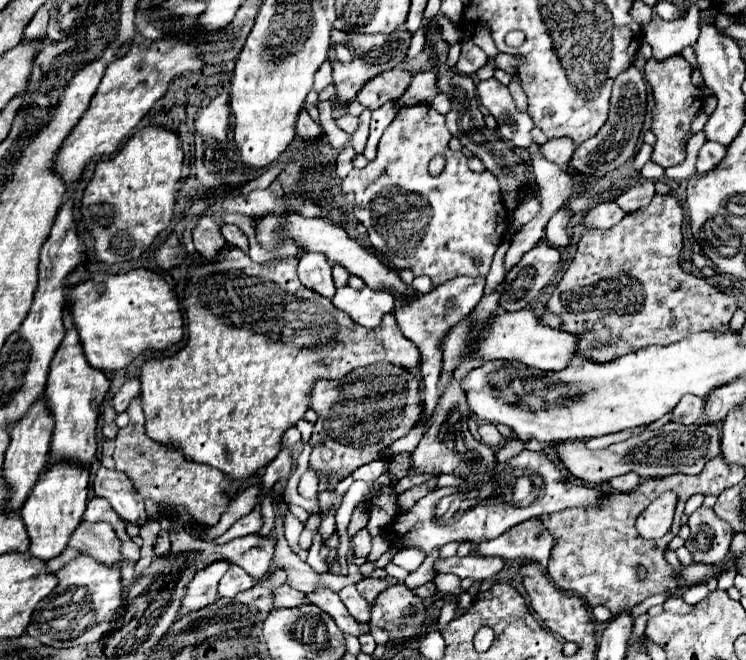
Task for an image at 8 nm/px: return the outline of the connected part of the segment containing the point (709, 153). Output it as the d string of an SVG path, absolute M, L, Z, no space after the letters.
M705 142L703 148L699 150L699 158L697 158L697 172L705 174L709 170L713 170L725 156L727 148L723 144L717 142Z

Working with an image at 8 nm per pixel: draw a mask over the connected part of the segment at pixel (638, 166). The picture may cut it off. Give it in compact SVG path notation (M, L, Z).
M643 144L643 146L639 148L633 160L633 167L635 170L640 171L643 168L643 164L651 160L651 152L653 152L653 146L649 146L649 144Z

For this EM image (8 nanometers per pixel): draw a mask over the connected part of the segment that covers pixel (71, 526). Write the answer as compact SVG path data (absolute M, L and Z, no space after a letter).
M61 462L51 468L45 468L31 490L31 496L21 508L21 520L29 534L29 554L37 560L57 558L69 544L69 538L77 530L83 520L85 504L87 504L87 486L89 486L89 470L77 464Z

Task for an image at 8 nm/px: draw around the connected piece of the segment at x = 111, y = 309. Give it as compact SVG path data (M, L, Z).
M145 268L79 282L69 288L69 300L85 358L105 372L127 368L143 350L169 348L183 336L183 316L171 286Z

